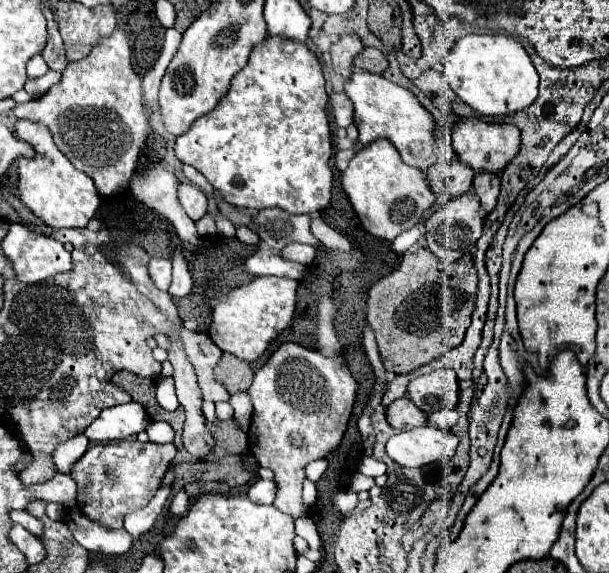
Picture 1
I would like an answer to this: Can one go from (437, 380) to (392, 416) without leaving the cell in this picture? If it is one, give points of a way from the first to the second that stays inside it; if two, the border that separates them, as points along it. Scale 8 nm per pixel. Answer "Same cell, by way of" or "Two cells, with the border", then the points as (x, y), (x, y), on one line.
Two cells, with the border (406, 396), (413, 401), (413, 404), (416, 404), (424, 413), (426, 413), (426, 415), (428, 415)

